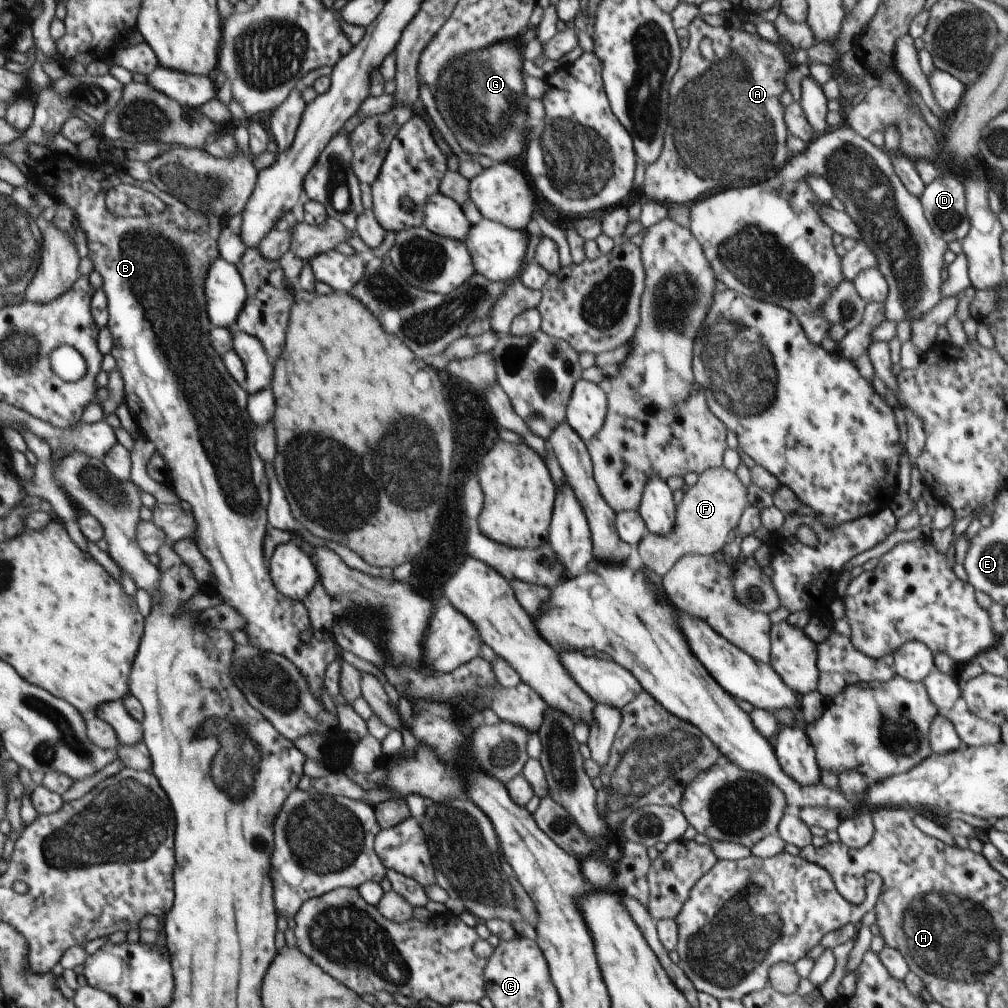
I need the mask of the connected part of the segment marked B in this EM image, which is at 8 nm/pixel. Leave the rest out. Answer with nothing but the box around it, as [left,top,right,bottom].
[30,154,338,703]

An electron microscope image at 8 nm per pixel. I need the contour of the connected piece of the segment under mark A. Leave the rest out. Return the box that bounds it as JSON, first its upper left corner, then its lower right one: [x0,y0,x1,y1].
[642,14,792,206]

